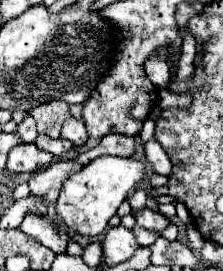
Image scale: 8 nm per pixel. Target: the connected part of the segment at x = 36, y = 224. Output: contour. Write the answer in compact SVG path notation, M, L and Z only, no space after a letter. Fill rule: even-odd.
M26 214L20 229L29 237L40 241L56 254L65 253L69 236L60 227L52 224L43 216Z

